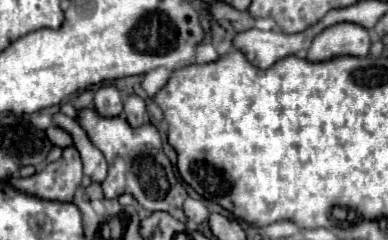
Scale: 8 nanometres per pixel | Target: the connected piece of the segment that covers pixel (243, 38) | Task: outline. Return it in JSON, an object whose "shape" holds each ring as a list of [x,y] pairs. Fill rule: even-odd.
{"shape":[[[252,28],[236,34],[234,46],[248,58],[250,64],[256,64],[258,68],[270,68],[276,60],[300,52],[306,46],[306,34],[264,32]]]}

